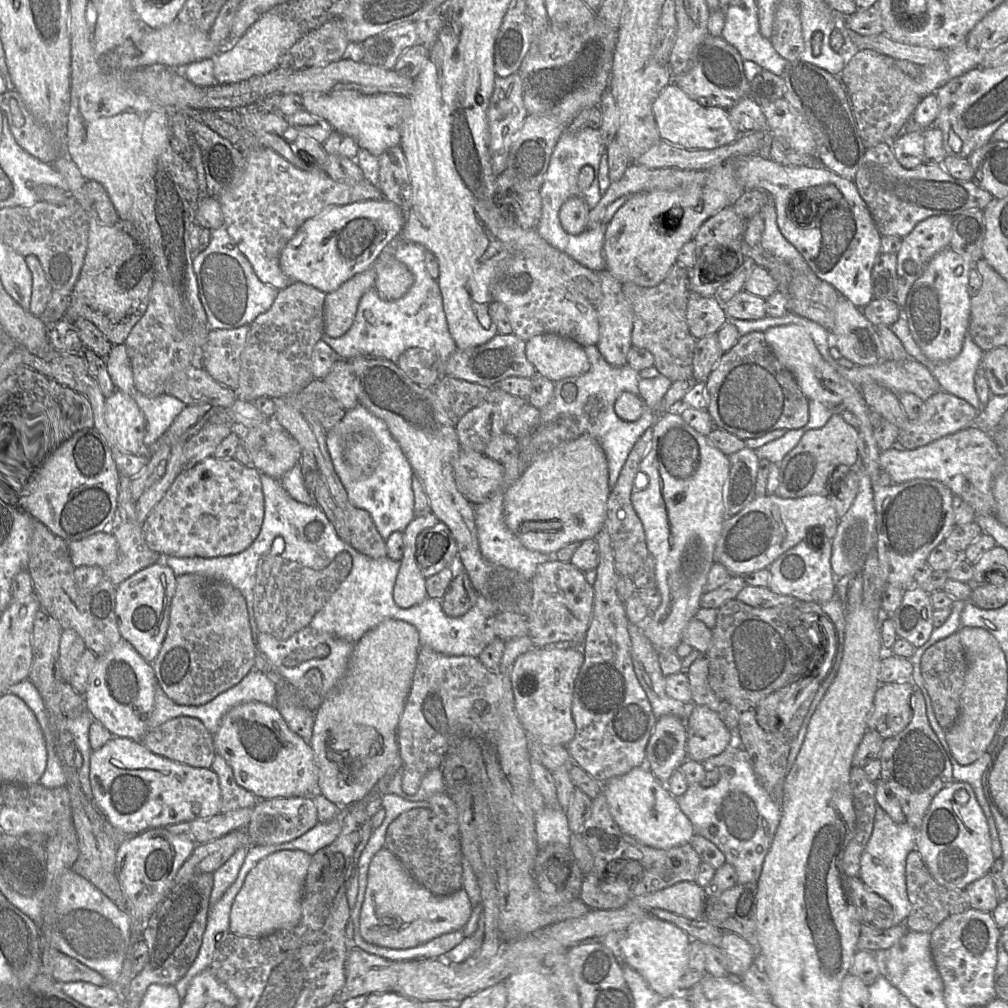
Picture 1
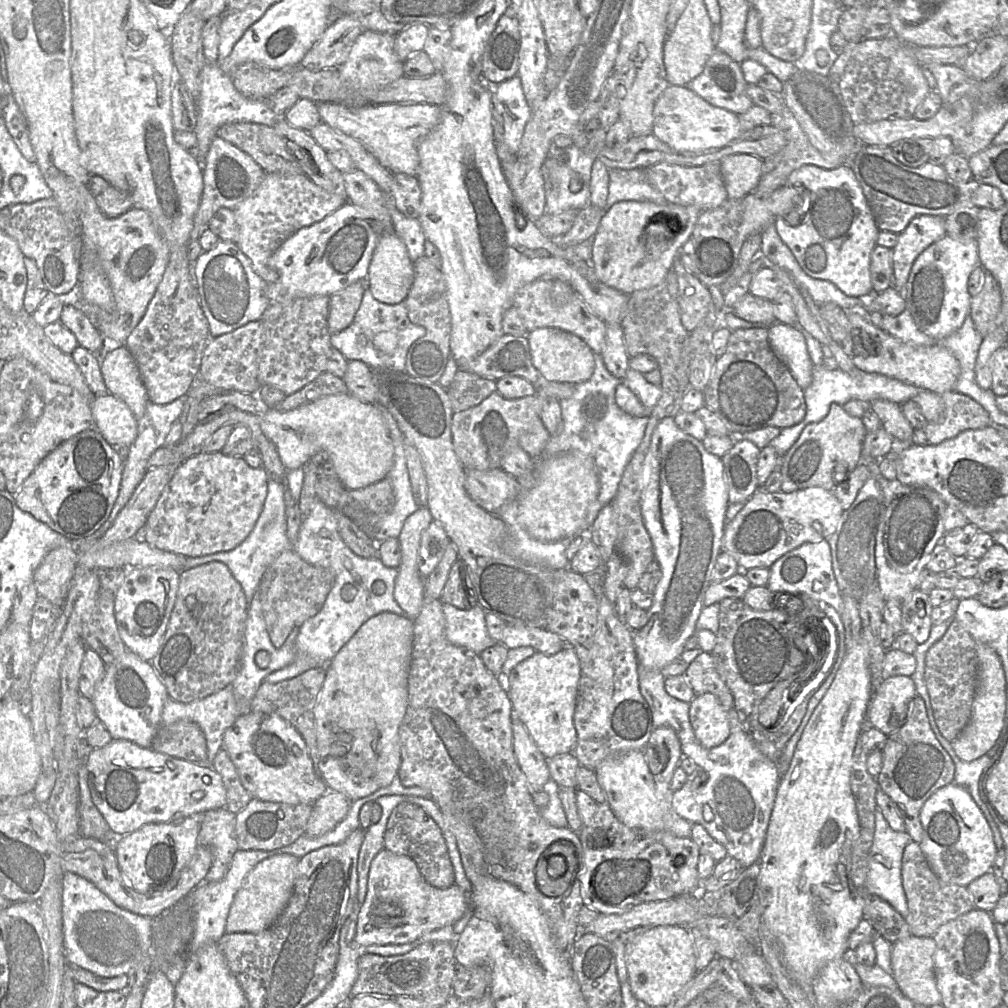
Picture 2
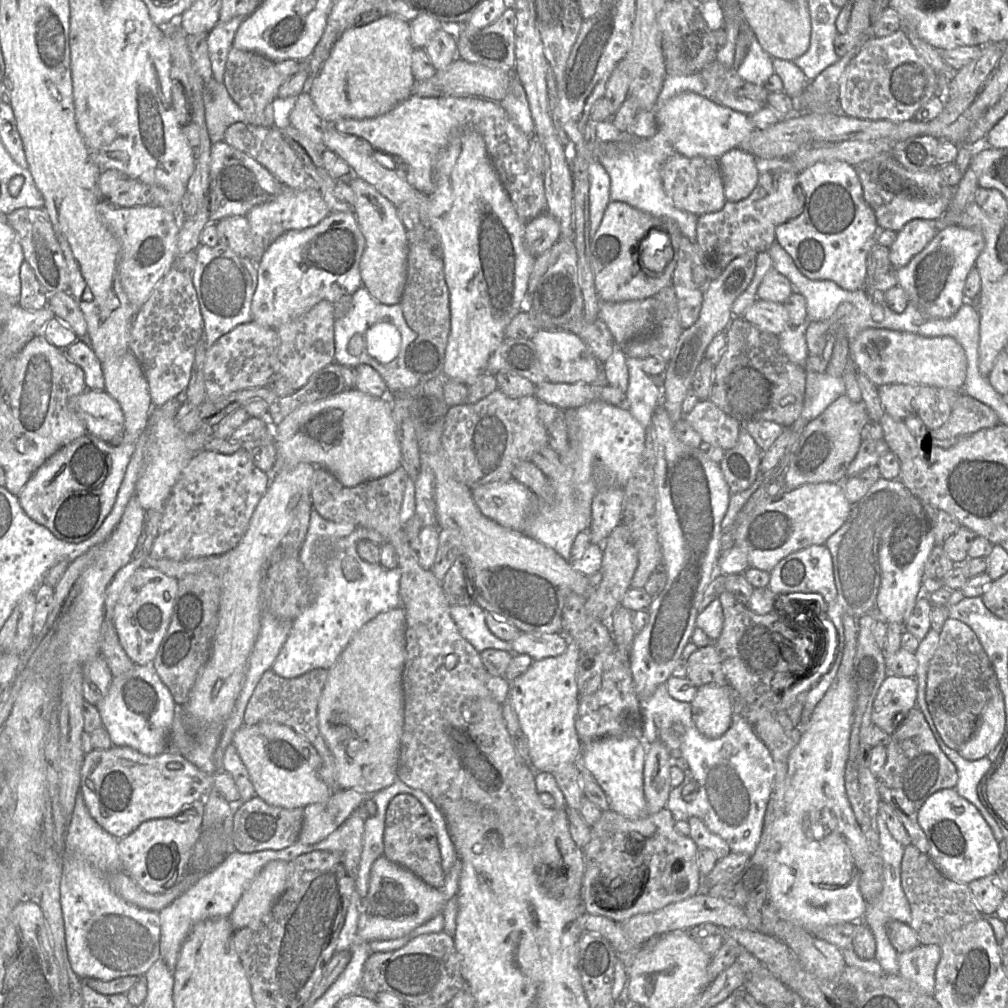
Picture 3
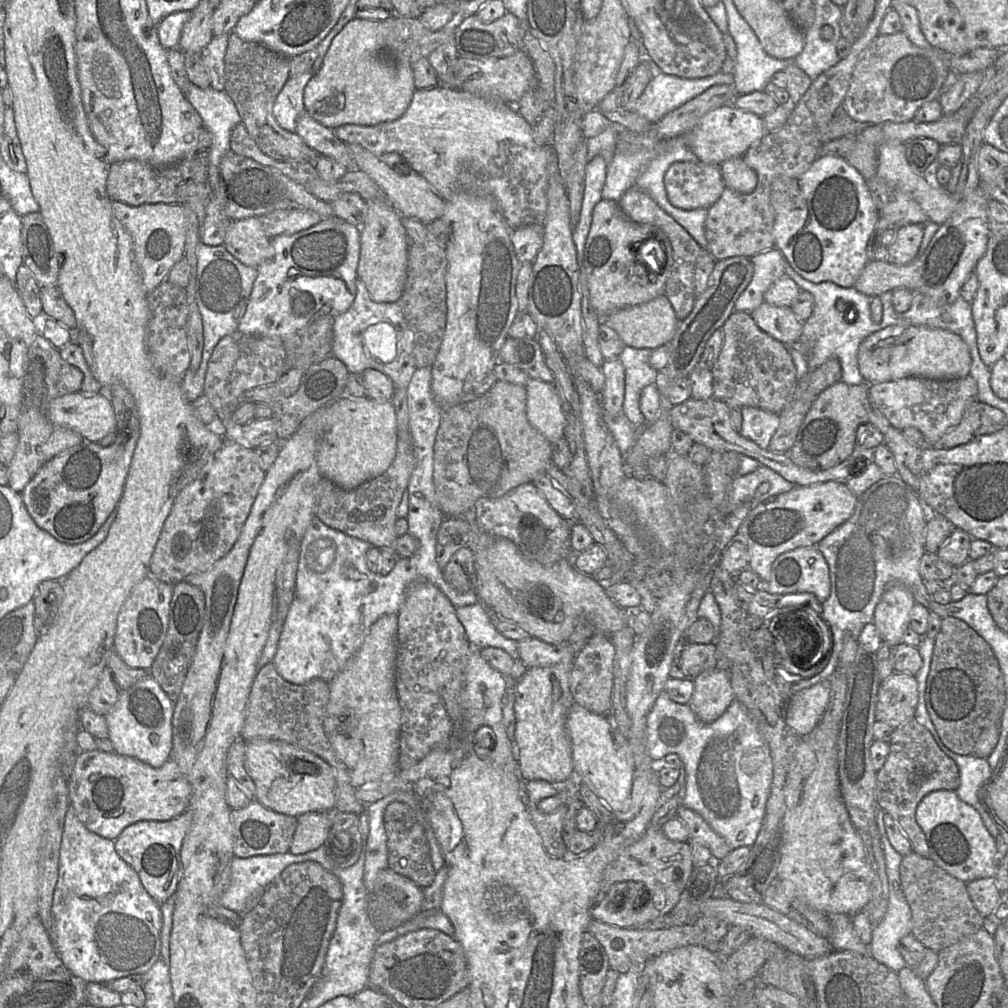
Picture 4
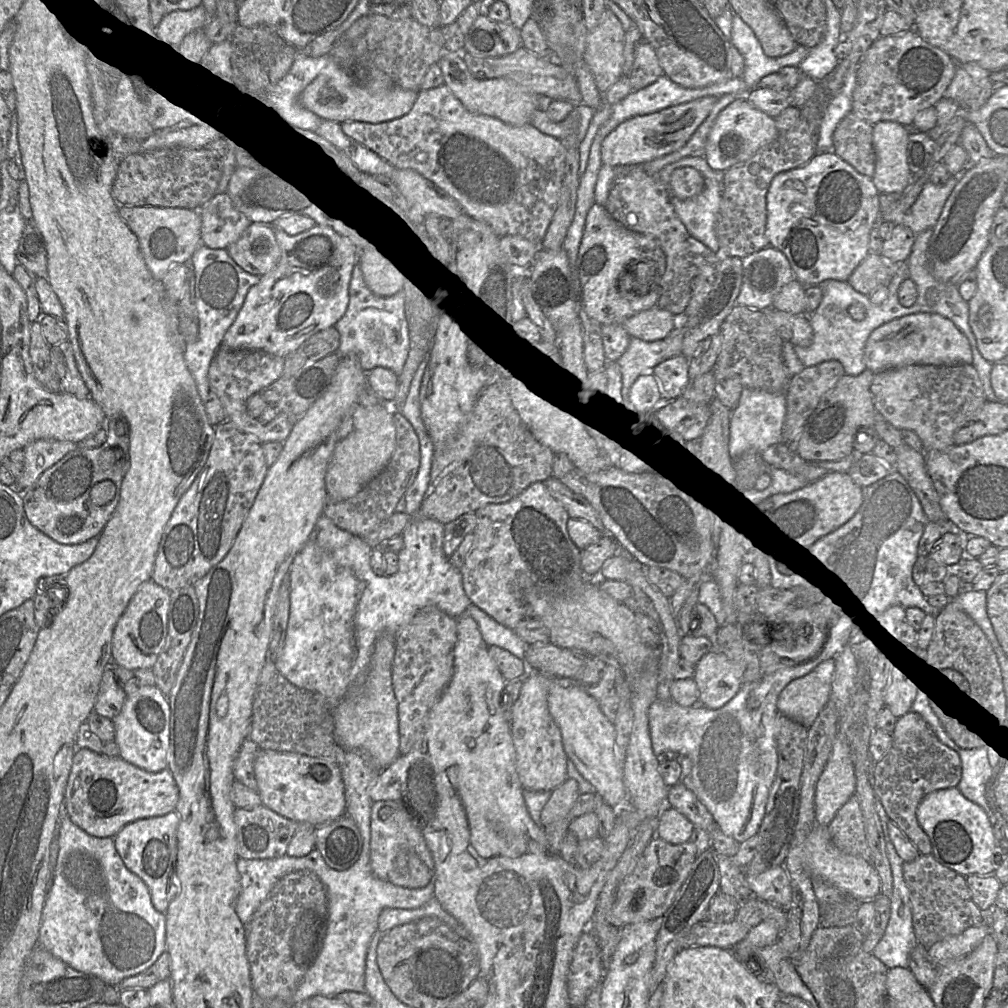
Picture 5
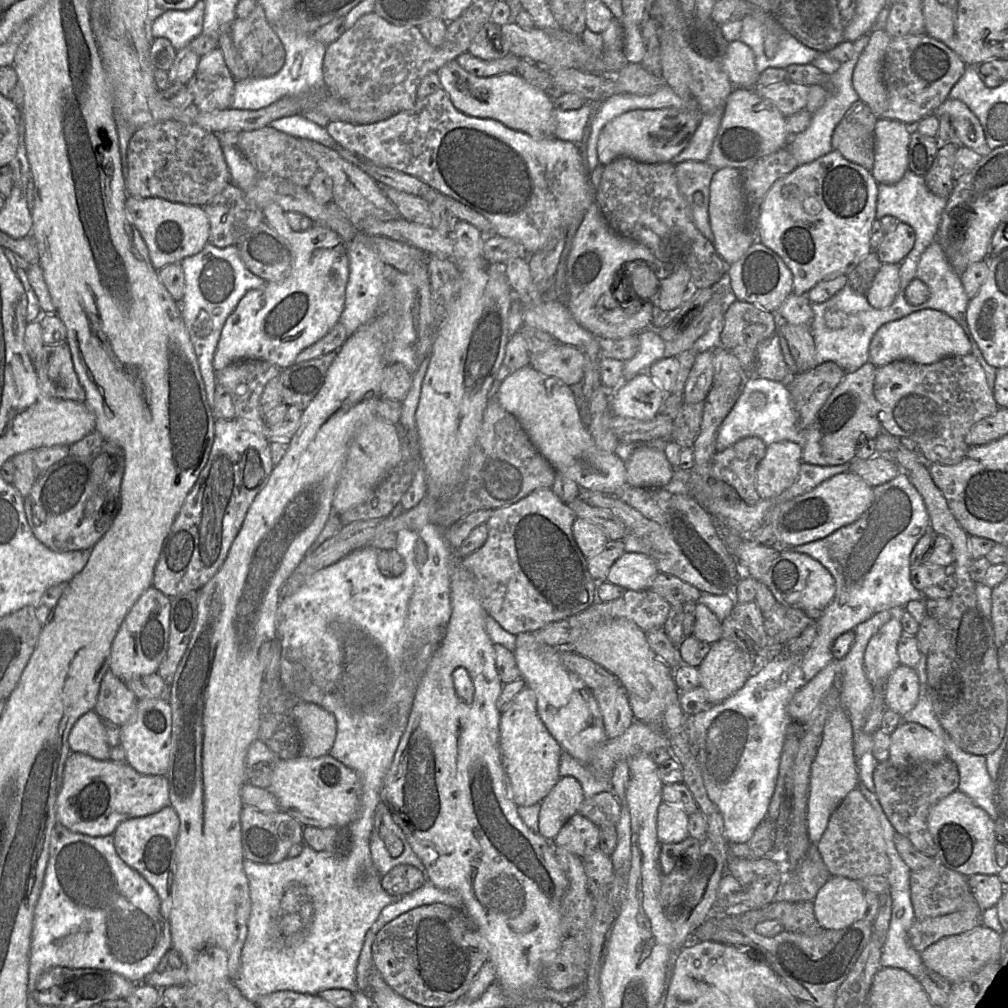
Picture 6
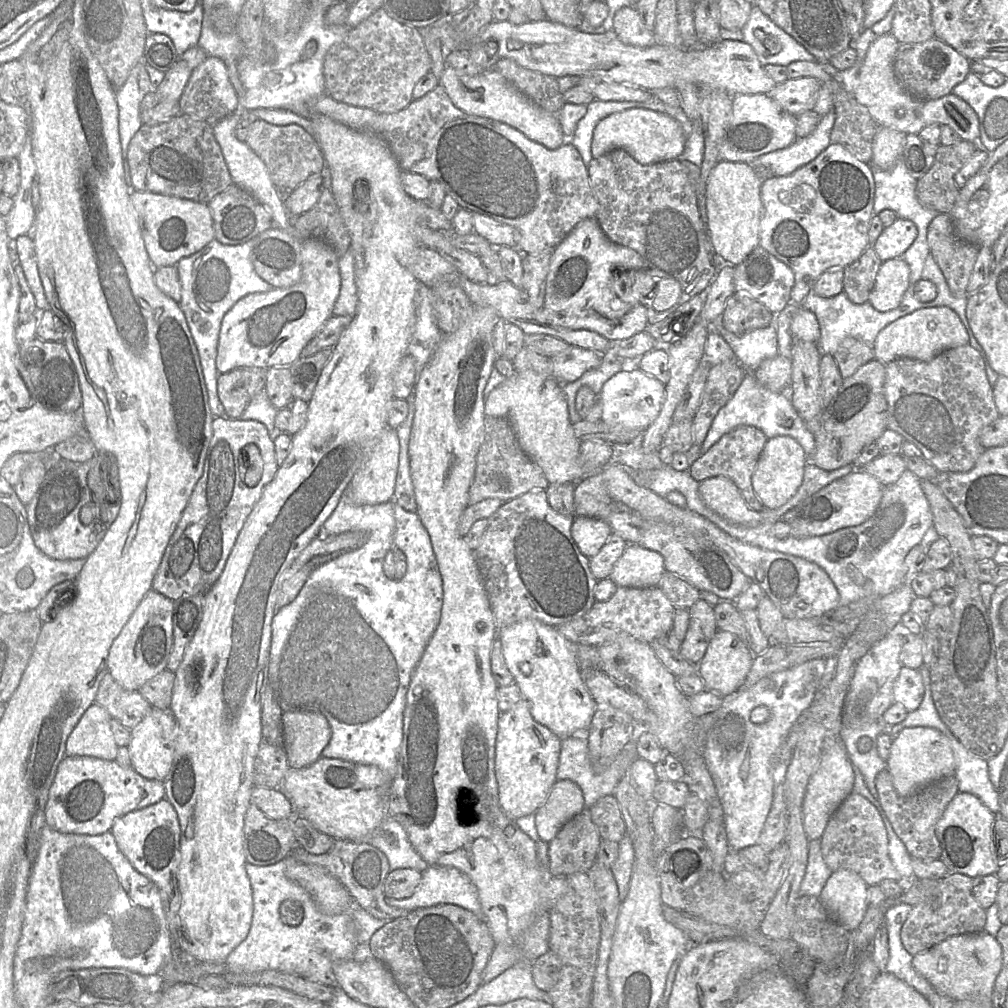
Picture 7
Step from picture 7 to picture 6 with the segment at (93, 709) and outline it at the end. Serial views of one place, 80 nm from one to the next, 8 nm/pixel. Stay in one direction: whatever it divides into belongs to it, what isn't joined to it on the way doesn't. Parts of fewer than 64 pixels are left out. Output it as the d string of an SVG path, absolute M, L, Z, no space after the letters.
M93 710L83 714L73 725L68 743L71 752L87 754L98 760L110 759L110 746L101 718Z

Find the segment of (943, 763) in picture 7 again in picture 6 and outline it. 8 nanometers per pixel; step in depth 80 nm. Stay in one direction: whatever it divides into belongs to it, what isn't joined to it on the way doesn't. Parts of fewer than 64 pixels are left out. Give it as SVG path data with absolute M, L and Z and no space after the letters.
M901 722L891 733L890 762L897 768L933 764L948 758L944 742L916 722Z

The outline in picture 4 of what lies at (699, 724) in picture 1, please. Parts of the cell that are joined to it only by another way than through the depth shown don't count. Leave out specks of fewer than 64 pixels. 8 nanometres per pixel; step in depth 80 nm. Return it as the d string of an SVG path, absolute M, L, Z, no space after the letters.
M718 666L694 678L694 691L689 705L700 721L712 723L734 699L730 674L727 669Z

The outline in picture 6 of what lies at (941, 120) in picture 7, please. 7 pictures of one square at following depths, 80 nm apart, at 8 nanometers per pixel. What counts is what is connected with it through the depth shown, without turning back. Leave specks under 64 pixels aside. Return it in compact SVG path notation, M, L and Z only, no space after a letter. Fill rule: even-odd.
M871 30L869 42L863 49L852 75L859 100L877 117L887 108L887 90L883 81L883 62L891 41L885 30ZM947 98L933 111L933 114L937 118L941 115L949 117L956 140L961 146L971 148L981 156L991 151L978 118L962 101Z

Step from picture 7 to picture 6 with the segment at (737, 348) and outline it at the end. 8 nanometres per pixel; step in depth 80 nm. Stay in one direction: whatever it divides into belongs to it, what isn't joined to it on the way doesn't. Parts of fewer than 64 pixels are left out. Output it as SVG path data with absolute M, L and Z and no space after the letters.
M776 333L762 342L757 348L757 374L759 377L786 383L792 376L785 363Z

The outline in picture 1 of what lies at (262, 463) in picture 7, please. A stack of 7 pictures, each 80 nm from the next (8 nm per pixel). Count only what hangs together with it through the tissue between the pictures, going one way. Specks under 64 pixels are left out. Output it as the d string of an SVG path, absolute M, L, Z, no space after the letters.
M215 456L205 458L195 466L183 469L176 477L163 498L154 506L143 524L143 533L148 546L161 556L174 555L178 557L202 557L212 558L216 556L232 555L242 552L257 538L264 517L264 495L260 478L261 472L253 466L247 466L235 457L231 459L219 459Z

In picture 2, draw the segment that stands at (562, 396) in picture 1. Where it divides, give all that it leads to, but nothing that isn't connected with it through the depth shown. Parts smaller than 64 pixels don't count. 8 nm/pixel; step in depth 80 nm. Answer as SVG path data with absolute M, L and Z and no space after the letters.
M594 354L595 369L592 376L575 384L571 397L560 402L562 427L559 434L550 436L544 456L555 456L567 452L580 452L593 458L598 478L598 501L593 502L583 521L583 531L588 531L602 505L610 503L618 492L624 470L641 444L649 418L635 417L617 405L615 391L623 379L616 378L606 368L602 354Z

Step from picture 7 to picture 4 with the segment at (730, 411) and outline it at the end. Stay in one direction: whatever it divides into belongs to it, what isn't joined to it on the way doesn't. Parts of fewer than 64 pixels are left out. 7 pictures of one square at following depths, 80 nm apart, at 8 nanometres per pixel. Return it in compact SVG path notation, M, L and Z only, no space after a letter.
M749 406L742 407L741 414L742 424L739 433L760 448L768 449L780 425L780 414Z

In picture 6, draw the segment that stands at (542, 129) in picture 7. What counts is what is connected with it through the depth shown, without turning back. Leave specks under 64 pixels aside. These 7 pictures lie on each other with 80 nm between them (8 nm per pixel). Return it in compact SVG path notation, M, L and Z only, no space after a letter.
M456 60L446 63L437 73L441 87L460 112L471 117L497 120L508 128L526 133L534 139L553 137L556 119L552 98L518 75L476 77L464 70Z

